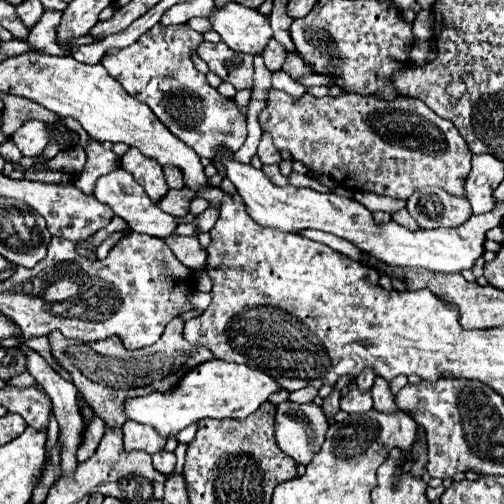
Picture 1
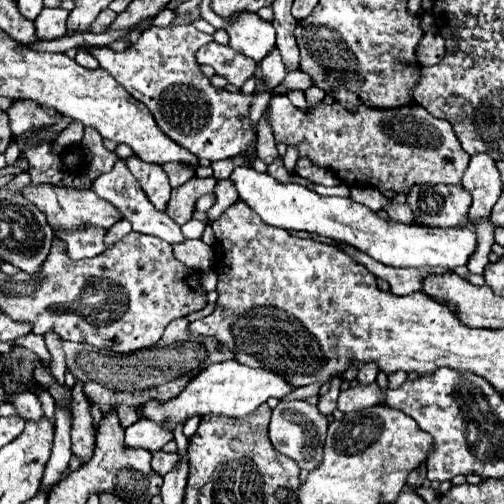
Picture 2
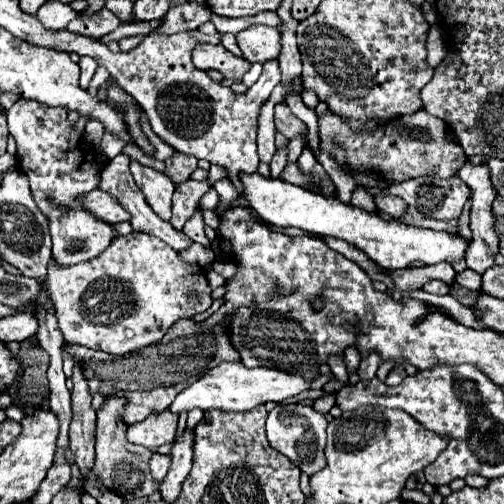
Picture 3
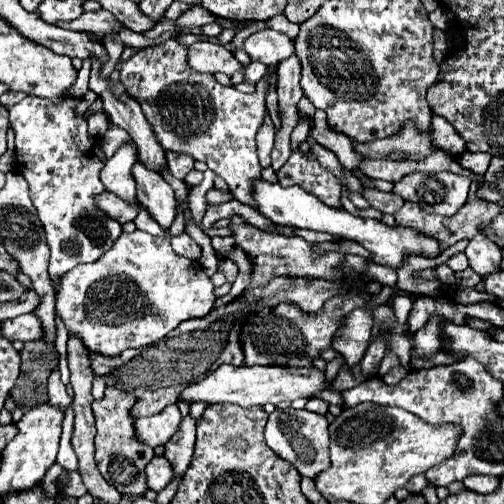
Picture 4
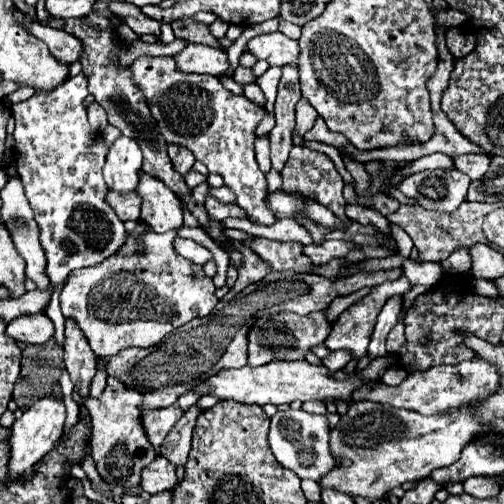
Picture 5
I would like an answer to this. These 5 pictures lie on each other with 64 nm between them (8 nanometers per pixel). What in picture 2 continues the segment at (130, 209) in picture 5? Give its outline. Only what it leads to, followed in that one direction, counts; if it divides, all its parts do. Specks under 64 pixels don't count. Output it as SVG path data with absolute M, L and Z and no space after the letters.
M28 184L20 192L26 200L32 200L34 206L38 206L40 212L46 214L48 224L56 232L56 228L76 228L76 224L100 224L102 228L110 228L116 224L122 216L120 212L106 200L98 198L90 188L78 190L78 188L52 188L52 184L40 184L36 188L34 184Z

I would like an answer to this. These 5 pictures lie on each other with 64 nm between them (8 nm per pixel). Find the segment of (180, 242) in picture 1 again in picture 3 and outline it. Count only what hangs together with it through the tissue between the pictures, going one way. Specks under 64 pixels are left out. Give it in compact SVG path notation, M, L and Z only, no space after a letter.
M194 242L192 248L188 248L188 252L178 252L182 260L186 260L188 264L200 264L202 268L212 266L212 262L216 260L216 252L214 248L204 248L202 244Z

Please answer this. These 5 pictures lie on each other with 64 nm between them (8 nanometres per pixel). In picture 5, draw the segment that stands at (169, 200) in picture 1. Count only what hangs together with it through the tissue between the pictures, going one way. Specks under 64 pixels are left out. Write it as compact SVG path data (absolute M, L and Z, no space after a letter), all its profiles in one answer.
M170 230L162 234L144 232L140 238L128 234L124 248L120 248L116 256L110 256L108 260L102 260L92 268L80 268L76 272L70 272L62 288L62 300L60 300L62 314L64 318L76 320L78 328L88 338L96 356L110 358L128 346L136 346L136 348L156 346L166 334L170 334L172 330L190 322L196 316L208 316L218 304L214 296L216 286L212 278L204 274L202 266L192 264L190 260L176 254L173 241L177 234L178 230Z

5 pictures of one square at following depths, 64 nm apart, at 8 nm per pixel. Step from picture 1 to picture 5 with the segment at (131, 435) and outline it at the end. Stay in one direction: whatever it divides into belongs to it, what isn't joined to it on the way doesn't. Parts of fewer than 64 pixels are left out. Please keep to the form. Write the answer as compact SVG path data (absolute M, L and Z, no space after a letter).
M172 404L168 408L160 408L160 410L152 410L152 412L144 412L142 414L142 424L144 424L144 432L148 436L148 442L158 448L164 438L168 436L168 432L174 428L174 424L180 420L184 412L180 410L178 404Z

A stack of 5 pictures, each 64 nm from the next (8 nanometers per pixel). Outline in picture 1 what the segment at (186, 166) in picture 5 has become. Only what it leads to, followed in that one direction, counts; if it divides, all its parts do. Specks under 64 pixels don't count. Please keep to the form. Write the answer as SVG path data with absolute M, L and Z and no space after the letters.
M166 166L166 168L164 168L164 176L166 176L166 182L168 182L168 188L182 188L182 186L184 186L182 174L180 174L178 168Z

